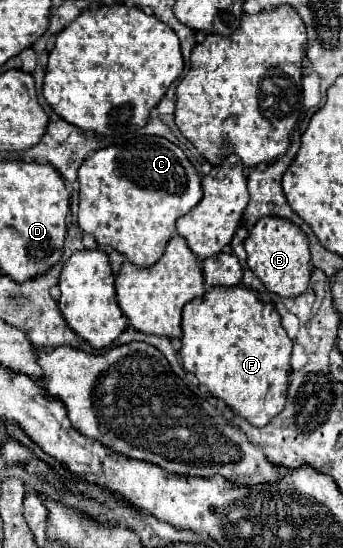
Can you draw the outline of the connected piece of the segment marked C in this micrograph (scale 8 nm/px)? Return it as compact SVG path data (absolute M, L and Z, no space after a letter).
M136 137L132 143L106 147L90 155L78 169L78 225L94 235L100 247L122 253L136 267L154 265L176 233L176 219L200 199L200 175L180 147L164 137Z

